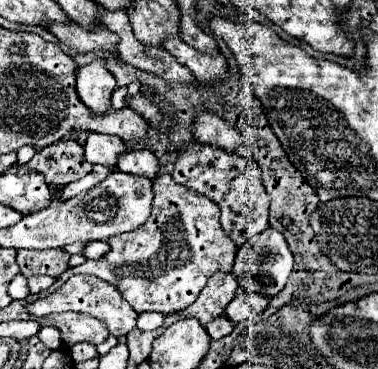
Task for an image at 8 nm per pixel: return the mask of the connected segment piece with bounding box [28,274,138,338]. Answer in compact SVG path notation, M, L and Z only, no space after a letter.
M87 274L74 275L72 278L68 278L66 284L62 288L58 288L56 292L52 292L50 296L40 298L40 300L34 300L32 304L28 304L28 312L34 314L34 316L46 316L46 314L64 312L64 310L92 314L94 318L102 320L108 326L110 334L116 336L116 338L126 336L132 328L136 328L136 318L138 318L138 314L130 308L130 304L122 298L122 294L114 286L110 286L110 284L98 280L95 276Z

